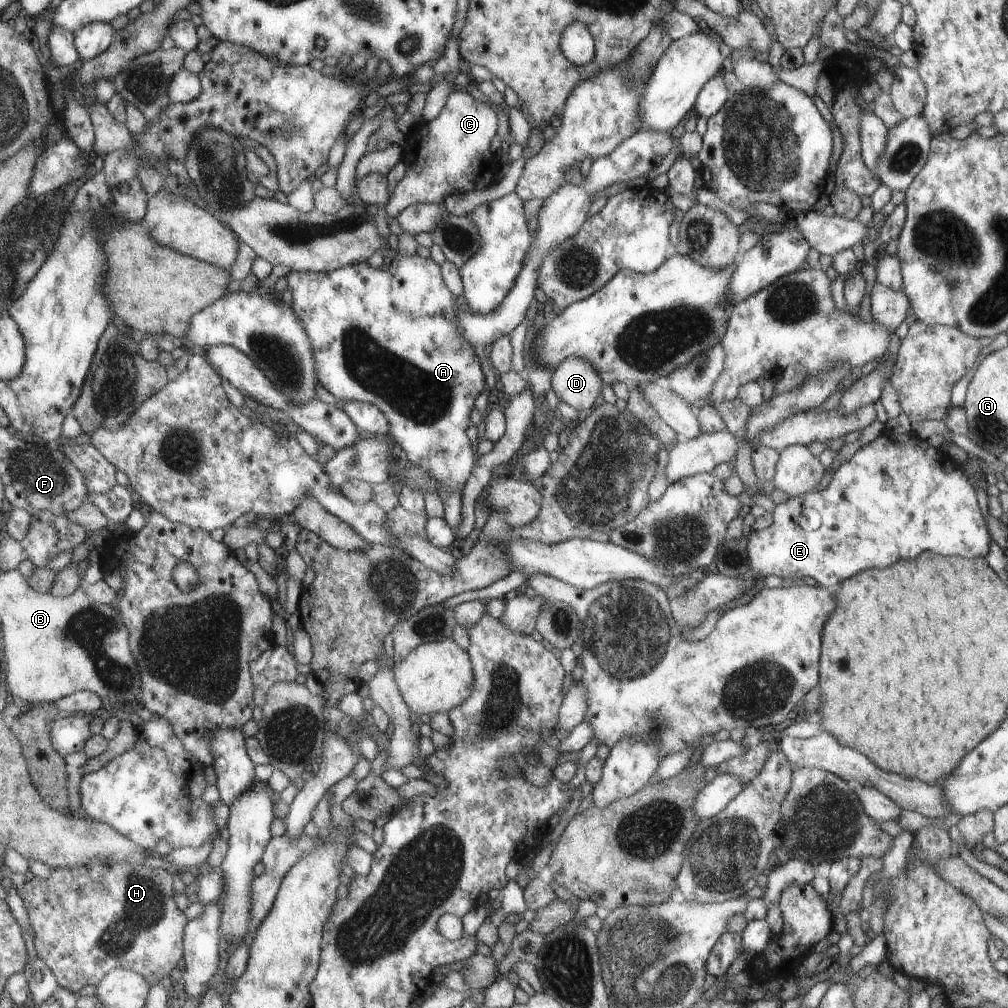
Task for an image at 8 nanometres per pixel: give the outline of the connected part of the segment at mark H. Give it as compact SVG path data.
M117 862L113 866L94 864L51 870L49 878L33 877L17 891L28 911L30 924L35 928L38 957L43 958L53 970L59 987L77 995L85 986L97 987L114 969L133 970L153 986L162 978L169 977L173 969L183 962L189 918L175 902L175 876L168 867L157 869Z

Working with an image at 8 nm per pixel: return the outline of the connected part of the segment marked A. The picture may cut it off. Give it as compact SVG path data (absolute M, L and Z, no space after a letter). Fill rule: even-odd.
M415 253L412 256L399 256L394 258L387 268L371 268L367 262L356 263L327 272L288 272L287 275L288 290L293 297L292 308L296 311L297 316L304 323L305 330L308 331L309 338L313 346L316 358L317 378L320 379L321 385L338 400L360 401L364 400L369 404L377 406L388 420L388 433L398 452L405 456L409 463L414 466L424 467L429 470L437 482L441 482L439 499L443 502L444 520L447 522L452 533L455 534L455 528L461 526L464 516L461 515L461 492L465 485L465 480L469 478L469 472L475 464L473 460L473 450L471 444L465 436L465 428L469 424L469 412L473 408L473 400L479 396L479 392L485 390L485 380L483 372L479 368L479 360L473 352L474 348L471 343L465 342L461 336L456 324L457 308L455 308L455 296L445 288L439 266L430 258L420 258Z

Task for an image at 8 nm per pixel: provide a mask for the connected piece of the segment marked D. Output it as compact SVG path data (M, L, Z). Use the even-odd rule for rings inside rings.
M581 358L563 361L551 377L551 388L559 402L581 411L591 408L601 390L601 378L589 362Z

